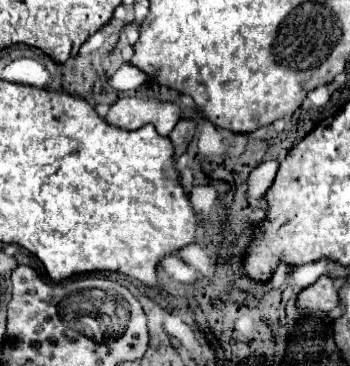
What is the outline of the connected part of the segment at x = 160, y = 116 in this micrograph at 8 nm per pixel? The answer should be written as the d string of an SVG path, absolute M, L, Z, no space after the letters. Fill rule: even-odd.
M120 98L110 106L106 122L124 130L138 130L152 124L160 136L168 136L176 122L182 118L182 110L174 102L146 100L146 98Z

